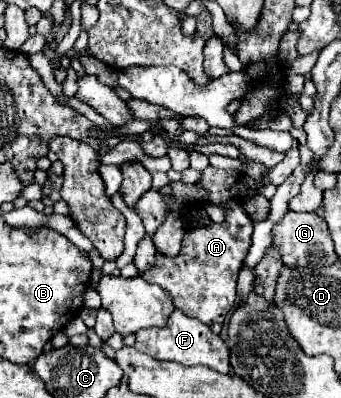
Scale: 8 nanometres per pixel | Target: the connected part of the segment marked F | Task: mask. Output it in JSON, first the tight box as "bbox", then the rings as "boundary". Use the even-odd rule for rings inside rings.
{"bbox":[135,309,231,373],"boundary":[[[175,309],[165,327],[149,327],[149,329],[139,329],[135,333],[135,349],[141,353],[147,353],[155,359],[165,359],[165,361],[177,361],[181,365],[205,365],[211,367],[219,373],[229,373],[231,365],[229,365],[229,349],[225,345],[225,341],[215,335],[211,329],[207,329],[207,325],[203,325],[201,321],[191,319],[189,315],[185,315],[183,311]]]}

